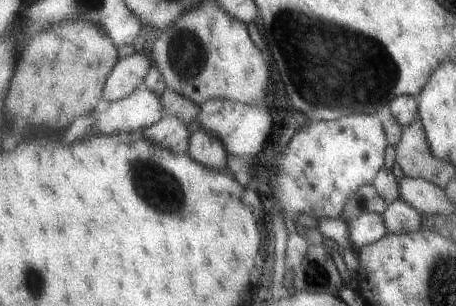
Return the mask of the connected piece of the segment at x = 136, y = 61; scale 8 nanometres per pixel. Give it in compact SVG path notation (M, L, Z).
M140 48L133 55L121 59L107 81L105 98L110 103L119 102L144 88L145 78L151 74L152 65L153 62Z

